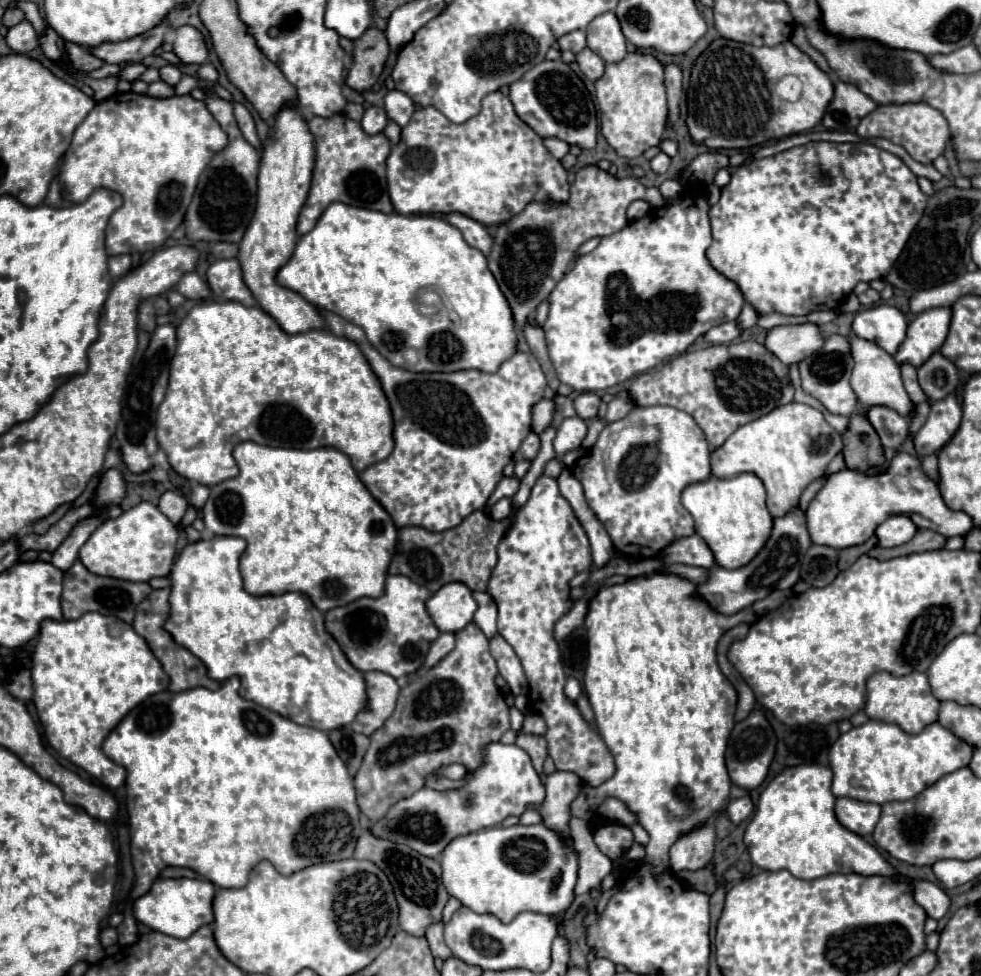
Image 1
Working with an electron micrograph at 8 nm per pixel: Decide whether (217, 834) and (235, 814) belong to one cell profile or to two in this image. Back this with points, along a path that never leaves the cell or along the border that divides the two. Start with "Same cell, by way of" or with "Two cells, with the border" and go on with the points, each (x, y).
Same cell, by way of (225, 824)

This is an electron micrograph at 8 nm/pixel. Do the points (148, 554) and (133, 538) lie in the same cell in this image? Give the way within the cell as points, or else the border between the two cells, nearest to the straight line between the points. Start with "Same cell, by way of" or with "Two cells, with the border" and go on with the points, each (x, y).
Same cell, by way of (147, 540)

